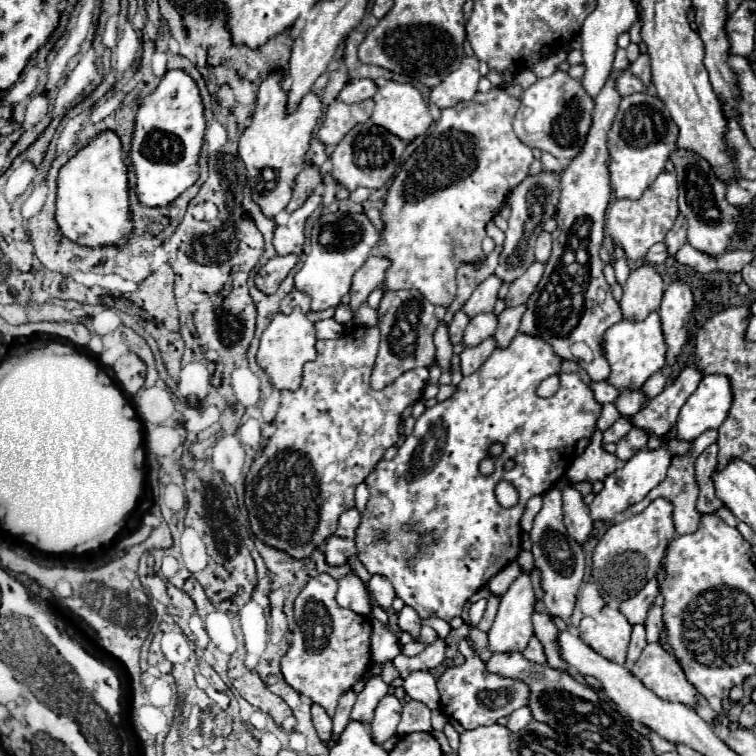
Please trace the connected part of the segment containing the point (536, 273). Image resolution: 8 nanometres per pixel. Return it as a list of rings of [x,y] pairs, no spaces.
[[[536,260],[534,264],[530,264],[530,268],[510,284],[510,292],[506,294],[506,304],[508,306],[524,304],[530,298],[530,294],[534,292],[534,288],[538,286],[542,274],[544,274],[544,264],[542,262]]]

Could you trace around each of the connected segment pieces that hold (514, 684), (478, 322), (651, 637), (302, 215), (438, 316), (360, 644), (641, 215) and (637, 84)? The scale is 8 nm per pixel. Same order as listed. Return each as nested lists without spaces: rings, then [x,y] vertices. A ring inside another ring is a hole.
[[[460,640],[460,652],[466,658],[462,666],[450,666],[438,678],[440,702],[444,714],[456,718],[466,730],[478,728],[482,724],[494,724],[502,716],[510,716],[516,708],[526,706],[530,700],[530,686],[518,678],[506,678],[502,674],[494,674],[486,670],[486,664],[476,656],[470,648],[468,640]]]
[[[482,312],[470,318],[470,324],[466,326],[466,332],[464,332],[464,346],[474,346],[494,336],[496,324],[498,324],[498,316],[494,312]]]
[[[654,604],[654,608],[650,608],[644,626],[646,626],[646,640],[650,644],[660,642],[660,634],[662,634],[662,628],[664,628],[664,624],[662,624],[662,608],[660,606]]]
[[[312,194],[304,206],[300,206],[298,210],[294,210],[290,214],[290,220],[286,226],[278,226],[274,232],[274,248],[280,256],[290,254],[296,250],[296,246],[304,244],[304,224],[308,220],[308,216],[318,208],[318,204],[322,202],[320,194]]]
[[[396,290],[396,292],[384,294],[378,314],[380,314],[378,328],[382,332],[382,338],[380,338],[380,352],[376,358],[376,368],[372,372],[372,386],[376,390],[388,386],[406,370],[412,370],[418,366],[430,366],[434,362],[436,358],[434,332],[438,324],[444,320],[446,306],[432,304],[416,290]]]
[[[330,574],[312,578],[294,602],[294,640],[282,658],[282,674],[286,682],[300,694],[312,698],[330,716],[334,716],[336,702],[342,692],[350,690],[370,664],[370,634],[372,624],[366,616],[336,602],[338,582]]]
[[[662,172],[654,184],[638,198],[618,198],[606,212],[606,232],[614,240],[614,244],[622,246],[630,260],[644,260],[648,250],[664,242],[666,232],[674,226],[678,216],[678,178],[676,172]]]
[[[626,70],[620,78],[618,78],[618,92],[622,96],[630,96],[636,92],[648,92],[648,88],[642,84],[642,80],[638,80],[630,70]]]

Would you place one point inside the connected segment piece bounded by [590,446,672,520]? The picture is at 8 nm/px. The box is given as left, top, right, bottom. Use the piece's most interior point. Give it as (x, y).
(646, 469)

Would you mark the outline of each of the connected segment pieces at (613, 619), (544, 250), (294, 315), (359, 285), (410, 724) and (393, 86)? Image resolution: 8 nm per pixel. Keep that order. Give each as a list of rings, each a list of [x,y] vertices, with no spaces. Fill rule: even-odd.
[[[604,606],[598,618],[582,618],[580,638],[598,654],[618,664],[626,662],[628,644],[630,644],[632,624],[626,616],[612,606]]]
[[[542,232],[536,240],[536,258],[546,262],[550,258],[552,252],[552,234],[550,232]]]
[[[294,308],[290,314],[278,312],[270,324],[266,326],[262,338],[260,338],[260,350],[258,350],[258,364],[266,370],[272,384],[280,390],[294,390],[302,382],[302,368],[306,362],[314,360],[316,356],[316,332],[314,324],[306,318],[306,314],[300,308]]]
[[[372,254],[366,260],[366,264],[354,274],[354,282],[352,282],[352,290],[350,290],[352,310],[356,310],[362,302],[366,302],[368,294],[384,282],[384,276],[386,276],[386,270],[390,268],[390,264],[392,264],[390,258]]]
[[[408,700],[404,704],[402,720],[398,724],[398,736],[406,736],[410,732],[432,732],[430,708],[416,700]]]
[[[388,80],[374,94],[374,102],[376,102],[376,106],[374,106],[374,112],[372,112],[372,122],[386,128],[386,130],[390,130],[390,132],[394,132],[404,142],[412,142],[416,136],[424,134],[428,130],[428,126],[432,124],[428,104],[426,104],[422,92],[418,88],[414,88],[412,84]]]

